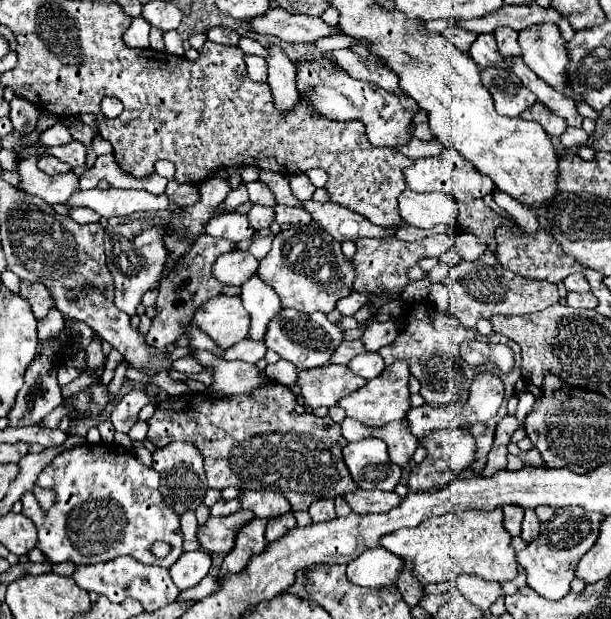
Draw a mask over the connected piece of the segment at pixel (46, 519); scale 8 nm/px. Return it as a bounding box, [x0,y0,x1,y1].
[22,445,182,567]

